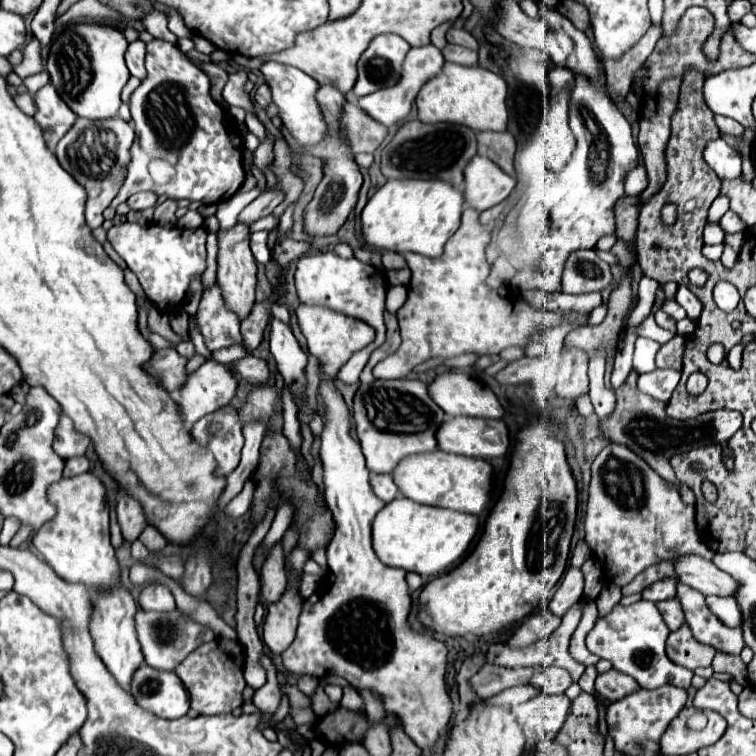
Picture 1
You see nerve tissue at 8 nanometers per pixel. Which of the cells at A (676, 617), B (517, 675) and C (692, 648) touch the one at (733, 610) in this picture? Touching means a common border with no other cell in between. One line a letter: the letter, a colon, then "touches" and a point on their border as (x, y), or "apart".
A: apart
B: apart
C: apart

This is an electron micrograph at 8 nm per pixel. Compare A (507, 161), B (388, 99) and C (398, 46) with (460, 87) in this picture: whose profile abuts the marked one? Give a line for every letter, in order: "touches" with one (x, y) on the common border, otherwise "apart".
A: touches (491, 130)
B: touches (429, 79)
C: apart

